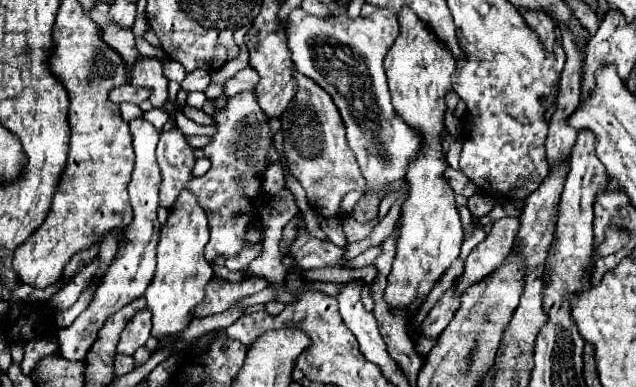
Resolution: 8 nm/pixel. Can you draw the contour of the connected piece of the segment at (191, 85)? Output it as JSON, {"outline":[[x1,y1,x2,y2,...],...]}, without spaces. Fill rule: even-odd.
{"outline":[[196,69,194,73,188,73,188,77,182,83,182,89,186,91,206,91,210,83,210,75,204,69]]}

